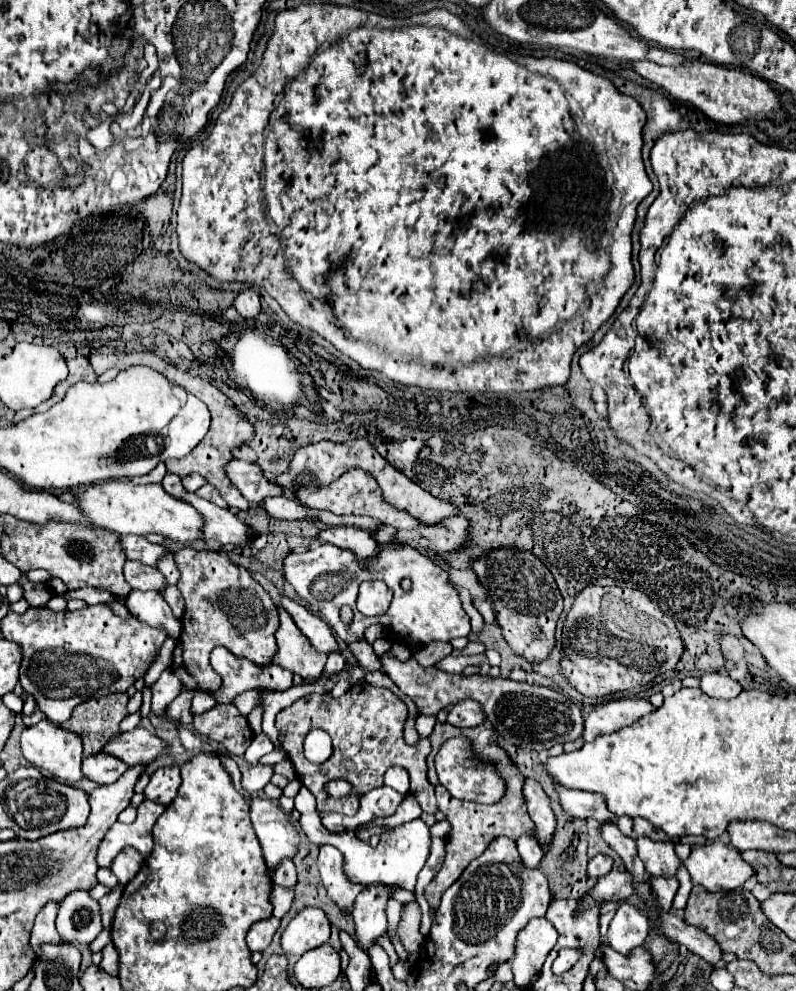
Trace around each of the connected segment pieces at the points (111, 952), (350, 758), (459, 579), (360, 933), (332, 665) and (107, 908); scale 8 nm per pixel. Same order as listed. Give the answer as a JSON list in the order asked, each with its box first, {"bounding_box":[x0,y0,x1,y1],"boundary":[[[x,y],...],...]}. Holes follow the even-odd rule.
[{"bounding_box":[99,943,119,975],"boundary":[[[109,943],[105,949],[103,949],[103,959],[99,963],[101,971],[107,973],[107,975],[117,975],[117,963],[119,963],[119,955],[117,955],[117,949],[113,943]]]},{"bounding_box":[275,681,437,815],"boundary":[[[365,681],[359,685],[353,685],[345,695],[339,699],[333,699],[331,693],[311,693],[295,701],[291,707],[283,709],[277,719],[275,727],[279,731],[279,743],[289,753],[291,763],[295,765],[295,771],[301,779],[301,783],[317,797],[317,809],[321,811],[337,811],[345,815],[355,815],[359,809],[359,797],[367,791],[383,785],[383,775],[389,767],[399,765],[409,771],[411,777],[411,795],[421,803],[423,811],[435,813],[437,801],[433,785],[427,781],[427,767],[425,757],[431,751],[431,741],[421,739],[417,745],[407,745],[403,741],[403,723],[407,719],[407,705],[393,695],[389,689],[373,687]],[[311,729],[323,729],[333,739],[333,757],[321,765],[313,765],[303,757],[303,742]],[[333,775],[337,779],[345,779],[351,783],[351,793],[333,799],[325,793],[325,785],[333,781]]]},{"bounding_box":[449,569,488,599],"boundary":[[[450,569],[449,579],[453,583],[468,589],[472,596],[488,599],[487,591],[481,587],[477,576],[471,569]]]},{"bounding_box":[353,885,393,949],"boundary":[[[369,885],[353,903],[353,919],[357,925],[357,939],[363,949],[373,945],[373,939],[387,931],[387,901],[393,897],[391,885]]]},{"bounding_box":[321,653,345,677],"boundary":[[[331,653],[331,655],[327,657],[327,665],[325,665],[321,677],[335,677],[335,675],[343,669],[343,665],[345,665],[343,655],[341,655],[341,653]]]},{"bounding_box":[99,885,123,931],"boundary":[[[123,885],[113,887],[113,891],[107,893],[107,895],[99,901],[99,905],[101,905],[101,917],[103,917],[103,927],[105,927],[107,931],[111,931],[113,917],[115,917],[115,909],[117,909],[119,899],[121,899],[121,889],[123,889]]]}]

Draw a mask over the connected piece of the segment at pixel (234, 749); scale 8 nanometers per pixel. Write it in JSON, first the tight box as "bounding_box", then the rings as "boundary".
{"bounding_box":[193,703,253,755],"boundary":[[[225,703],[215,705],[207,713],[195,715],[193,727],[199,735],[217,741],[231,755],[243,755],[253,739],[247,719],[233,705]]]}

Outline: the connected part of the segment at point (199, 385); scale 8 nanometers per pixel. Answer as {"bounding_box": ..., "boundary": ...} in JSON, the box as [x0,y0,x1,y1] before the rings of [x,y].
{"bounding_box":[89,353,253,511],"boundary":[[[113,353],[113,355],[89,355],[89,363],[91,363],[91,367],[93,367],[93,371],[95,373],[103,373],[105,369],[109,369],[109,367],[117,367],[117,369],[127,369],[127,367],[131,367],[131,365],[147,365],[147,367],[151,367],[151,369],[155,369],[155,371],[159,371],[159,373],[163,373],[167,379],[171,379],[171,381],[175,381],[177,385],[181,385],[187,393],[193,393],[197,399],[201,399],[205,405],[207,405],[207,409],[211,411],[211,427],[209,427],[209,431],[207,431],[207,435],[205,435],[205,439],[187,455],[187,457],[183,457],[183,459],[167,459],[165,461],[165,465],[167,465],[167,471],[169,473],[175,473],[175,475],[179,475],[179,477],[185,477],[185,475],[189,475],[189,473],[199,473],[199,475],[203,475],[219,493],[221,493],[221,497],[227,501],[227,505],[231,507],[231,509],[239,509],[239,511],[245,511],[245,509],[249,509],[249,501],[239,493],[239,489],[235,489],[235,485],[227,479],[227,475],[225,475],[225,463],[227,461],[231,461],[231,449],[233,447],[239,447],[241,443],[249,443],[251,439],[253,439],[253,427],[251,427],[251,423],[247,421],[247,417],[215,387],[215,385],[211,385],[207,379],[203,379],[203,377],[191,377],[187,371],[179,371],[179,369],[175,369],[175,367],[171,367],[167,361],[163,361],[159,355],[155,355],[155,353]]]}

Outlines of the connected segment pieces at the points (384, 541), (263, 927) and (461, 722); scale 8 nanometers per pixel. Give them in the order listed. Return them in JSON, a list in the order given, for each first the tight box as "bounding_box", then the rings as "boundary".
[{"bounding_box":[372,525,399,545],"boundary":[[[383,525],[381,529],[374,531],[372,536],[381,545],[395,545],[395,543],[399,543],[397,541],[397,529],[387,527],[387,525]]]},{"bounding_box":[247,917,279,953],"boundary":[[[269,917],[265,921],[255,923],[249,933],[247,933],[247,947],[251,953],[255,951],[265,951],[271,945],[271,939],[275,935],[275,931],[279,929],[279,919],[277,917]]]},{"bounding_box":[447,701,485,727],"boundary":[[[459,701],[447,715],[447,723],[457,727],[475,727],[483,721],[485,721],[483,709],[477,701]]]}]

